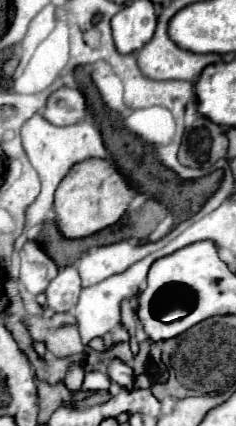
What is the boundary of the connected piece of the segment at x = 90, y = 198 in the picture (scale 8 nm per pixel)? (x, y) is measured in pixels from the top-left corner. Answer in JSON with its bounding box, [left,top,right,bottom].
[54,158,136,238]

